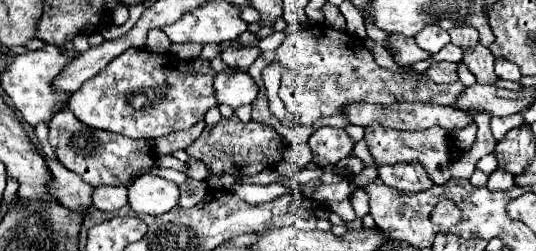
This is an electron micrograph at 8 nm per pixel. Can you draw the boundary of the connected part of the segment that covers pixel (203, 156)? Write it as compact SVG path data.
M232 115L228 119L222 117L212 127L206 125L200 137L190 147L186 147L186 153L192 159L202 161L212 175L228 173L228 175L234 175L236 179L244 179L260 173L266 167L280 163L286 149L288 149L288 143L272 127L262 125L258 121L242 123L236 115Z

